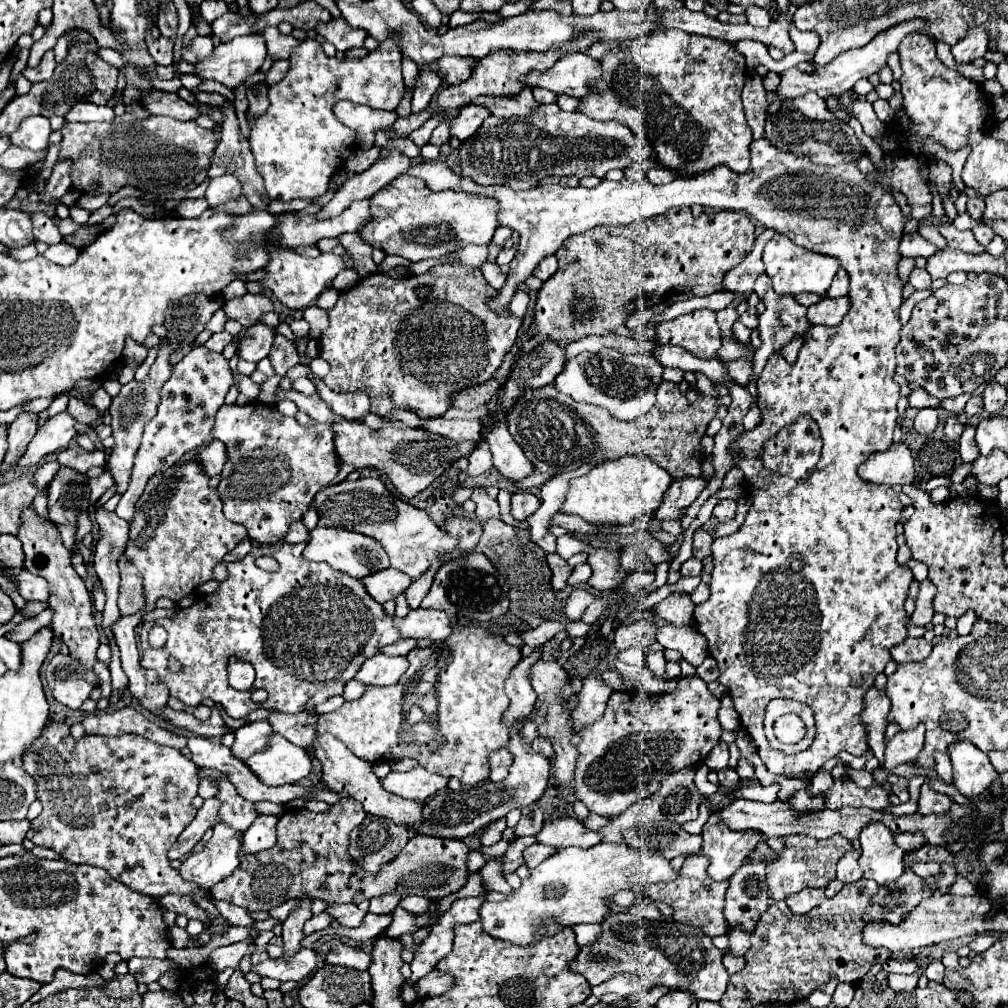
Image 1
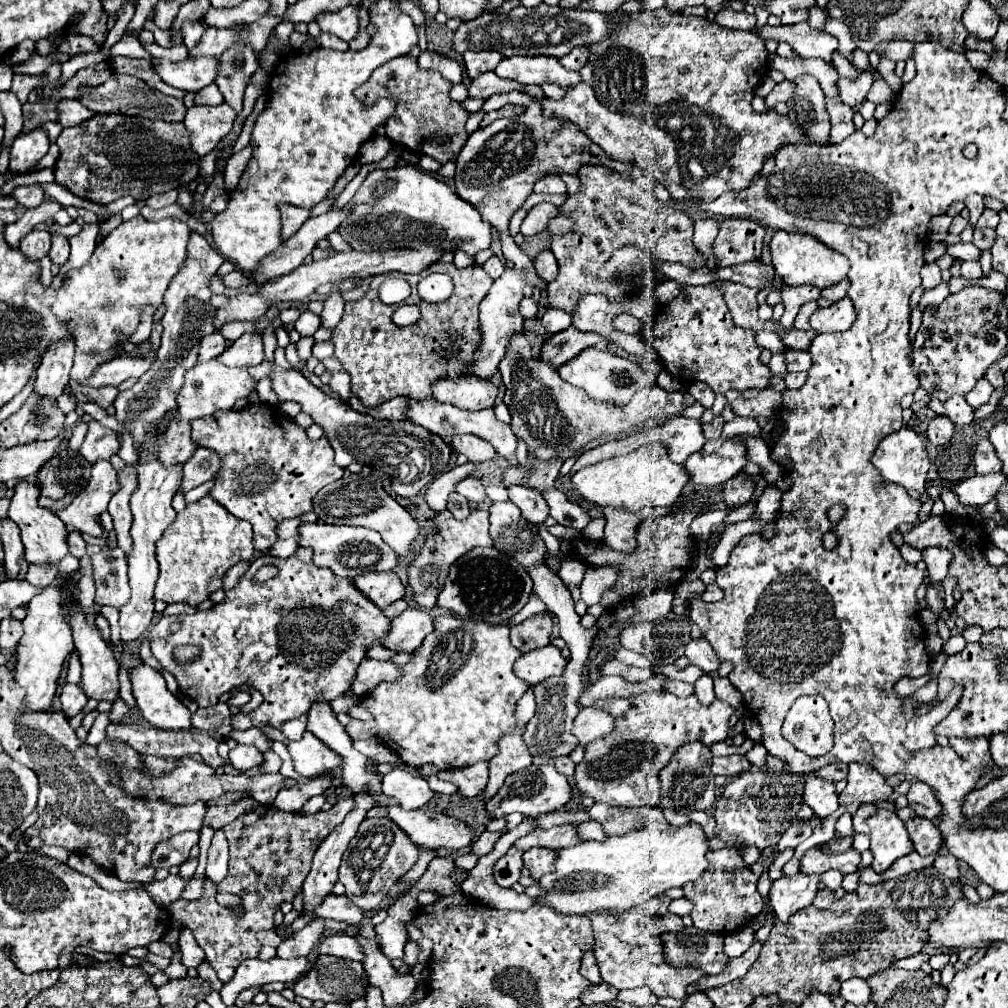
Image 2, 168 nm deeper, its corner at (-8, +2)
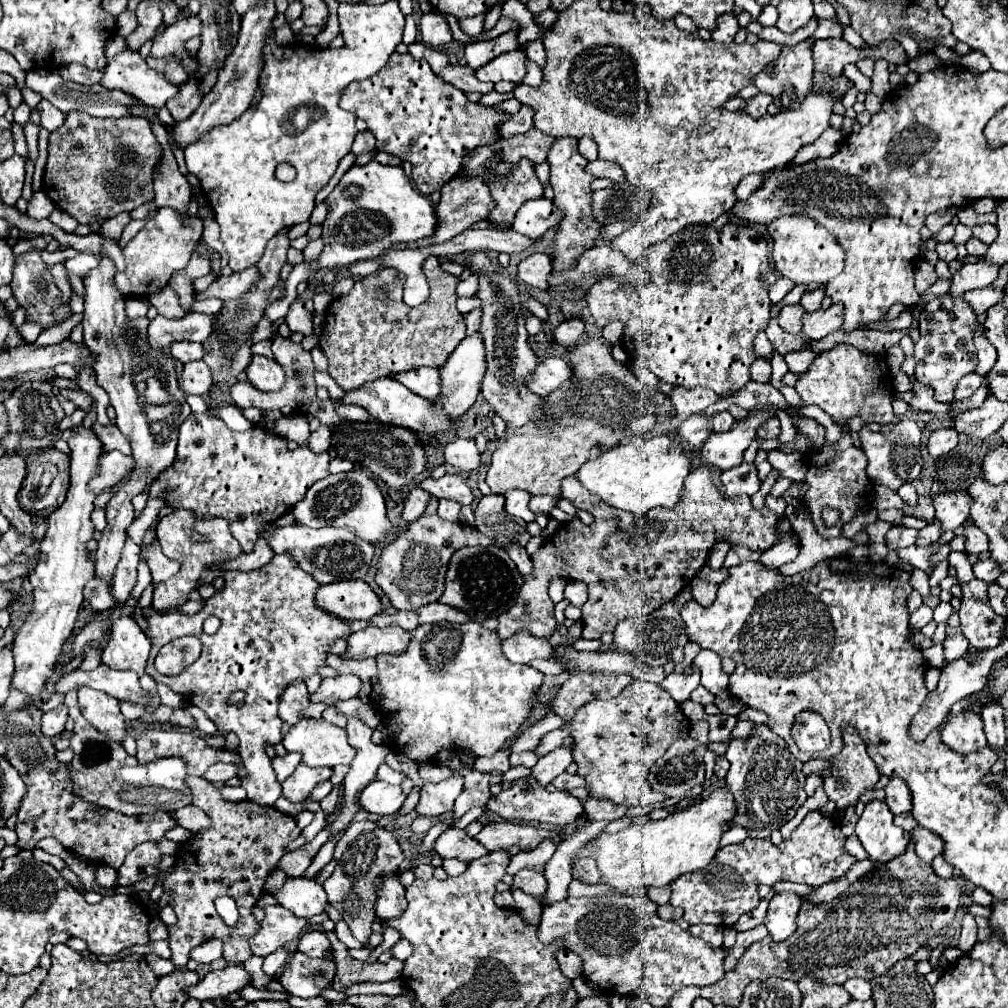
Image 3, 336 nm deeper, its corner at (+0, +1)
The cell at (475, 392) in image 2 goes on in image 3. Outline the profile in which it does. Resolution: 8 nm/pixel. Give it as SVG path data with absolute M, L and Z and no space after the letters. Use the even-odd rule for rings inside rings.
M426 367L412 369L408 373L398 375L396 381L402 381L402 385L406 385L412 393L426 399L438 399L442 395L438 369L426 369Z

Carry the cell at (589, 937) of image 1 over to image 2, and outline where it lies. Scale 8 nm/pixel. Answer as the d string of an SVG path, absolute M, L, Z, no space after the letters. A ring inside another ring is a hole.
M662 894L620 914L606 910L588 914L594 928L594 958L600 966L602 982L618 990L646 986L656 996L672 996L676 1000L684 1000L686 986L700 980L704 972L698 968L674 968L666 962L662 952L662 936L668 932L684 930L682 918L670 914L668 904L670 898Z

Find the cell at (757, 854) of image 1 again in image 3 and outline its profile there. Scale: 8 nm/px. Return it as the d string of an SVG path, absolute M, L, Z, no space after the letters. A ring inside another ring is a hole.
M776 893L770 899L768 917L764 925L770 931L772 941L784 941L796 931L796 913L802 905L802 897L796 893Z

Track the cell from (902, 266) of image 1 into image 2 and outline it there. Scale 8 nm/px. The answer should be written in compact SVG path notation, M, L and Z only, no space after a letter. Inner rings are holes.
M940 242L940 244L930 244L926 250L924 250L924 260L926 262L936 262L940 256L944 256L946 254L946 244L944 242Z

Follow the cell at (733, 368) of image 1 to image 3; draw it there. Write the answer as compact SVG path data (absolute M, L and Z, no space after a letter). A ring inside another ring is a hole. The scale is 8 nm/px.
M726 223L720 231L714 231L710 225L690 225L686 229L682 229L682 233L676 233L672 237L668 237L664 243L654 243L650 245L644 255L638 259L638 265L650 275L648 283L634 283L634 285L624 285L618 279L602 279L596 285L592 285L586 293L586 301L588 301L588 309L590 315L596 319L596 323L600 327L608 325L614 319L622 319L626 323L626 331L622 337L622 347L628 353L630 361L650 369L658 379L672 383L672 385L682 385L682 387L708 387L714 393L722 395L730 389L740 389L750 381L750 365L756 359L754 357L754 337L758 335L758 331L766 329L768 319L770 319L770 299L768 299L768 287L776 281L776 275L770 267L768 261L768 245L766 239L762 237L762 233L758 233L752 225L734 225L734 223Z

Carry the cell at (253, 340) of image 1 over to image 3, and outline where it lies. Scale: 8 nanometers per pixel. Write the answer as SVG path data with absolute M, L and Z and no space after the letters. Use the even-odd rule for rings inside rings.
M202 359L184 365L180 387L186 395L190 395L190 393L196 393L196 395L208 393L208 389L212 389L212 385L216 385L214 373L210 371L210 367Z

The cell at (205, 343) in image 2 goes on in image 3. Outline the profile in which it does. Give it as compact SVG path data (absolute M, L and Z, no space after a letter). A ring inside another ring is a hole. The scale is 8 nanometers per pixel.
M176 341L170 347L170 353L182 361L182 363L190 363L190 361L198 361L204 357L204 347L202 343L192 343L192 341Z

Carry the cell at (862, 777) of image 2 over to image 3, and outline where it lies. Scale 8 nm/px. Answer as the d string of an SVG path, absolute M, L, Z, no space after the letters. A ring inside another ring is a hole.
M852 727L844 729L844 751L838 757L830 759L830 763L832 763L832 775L826 775L826 779L824 779L824 791L826 791L828 799L836 803L838 809L846 809L850 805L856 805L858 799L860 799L860 795L864 791L874 789L874 785L880 779L880 773L878 773L874 761L866 753L864 741L860 739L858 733L854 733Z

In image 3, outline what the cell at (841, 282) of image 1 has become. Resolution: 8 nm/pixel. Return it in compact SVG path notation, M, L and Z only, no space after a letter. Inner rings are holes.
M820 285L818 289L814 289L814 291L810 291L810 293L804 293L802 295L802 299L800 299L800 305L806 309L806 311L816 311L816 309L820 309L822 307L822 299L824 299L824 293L826 289L824 289L824 285Z

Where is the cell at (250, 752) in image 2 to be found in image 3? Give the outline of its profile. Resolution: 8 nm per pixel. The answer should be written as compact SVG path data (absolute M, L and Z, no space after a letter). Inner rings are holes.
M216 763L212 765L204 777L210 781L210 783L216 783L216 781L226 781L230 777L236 777L238 775L238 769L240 765L230 765L230 763Z

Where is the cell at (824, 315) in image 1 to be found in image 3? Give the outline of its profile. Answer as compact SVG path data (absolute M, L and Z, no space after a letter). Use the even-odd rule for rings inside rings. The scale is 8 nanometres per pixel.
M834 303L832 307L818 309L814 313L804 313L802 333L810 339L822 339L828 333L834 333L842 327L842 313L844 313L842 303Z

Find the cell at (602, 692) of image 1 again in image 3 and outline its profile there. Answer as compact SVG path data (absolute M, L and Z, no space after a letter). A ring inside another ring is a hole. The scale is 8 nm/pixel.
M560 745L548 755L540 757L540 761L532 767L532 775L538 779L538 783L548 785L554 777L566 771L566 767L574 761L572 759L572 747L574 745Z

